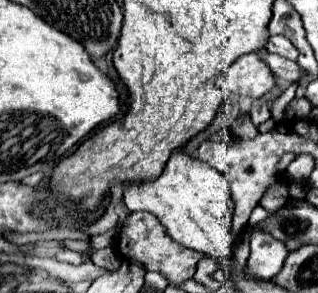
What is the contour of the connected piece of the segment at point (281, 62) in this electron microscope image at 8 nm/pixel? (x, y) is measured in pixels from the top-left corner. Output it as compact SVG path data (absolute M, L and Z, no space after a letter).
M264 48L258 50L256 54L262 56L262 60L270 66L277 85L288 88L302 76L302 70L300 70L298 64L292 62L292 60L286 60L286 58L282 58L282 56L278 56L278 54L270 54L270 52L266 52Z

